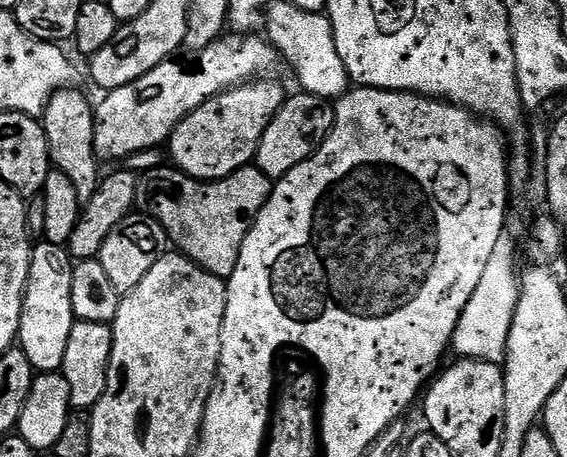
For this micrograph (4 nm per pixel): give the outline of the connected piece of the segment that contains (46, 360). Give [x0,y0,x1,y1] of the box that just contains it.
[18,242,76,373]

